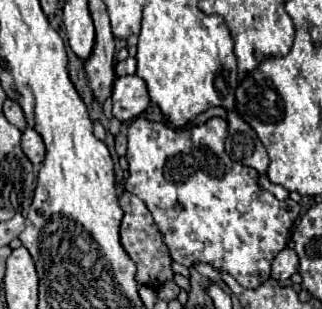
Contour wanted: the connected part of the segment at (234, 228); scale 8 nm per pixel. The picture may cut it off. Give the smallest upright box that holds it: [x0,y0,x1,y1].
[125,117,299,289]

